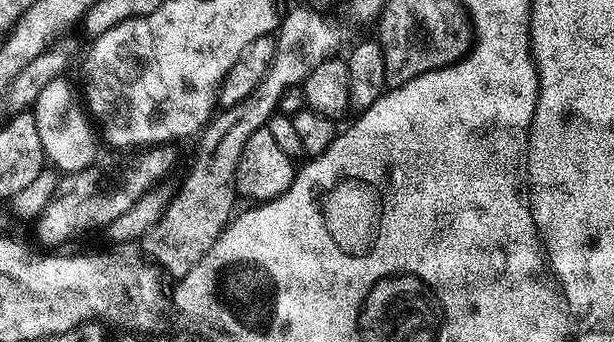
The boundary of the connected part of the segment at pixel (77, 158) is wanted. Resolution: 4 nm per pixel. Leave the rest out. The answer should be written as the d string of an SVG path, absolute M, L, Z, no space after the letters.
M60 76L51 80L38 93L31 113L35 117L44 157L50 163L52 161L56 165L53 166L58 171L70 174L79 172L95 163L99 156L99 153L97 153L99 138L92 121L87 119L86 111L82 108L82 105L73 102L71 88L65 79L66 77Z

